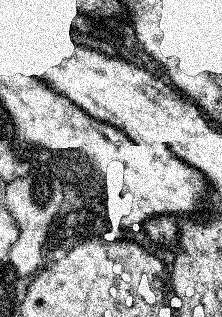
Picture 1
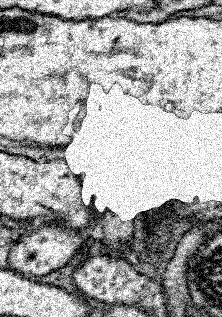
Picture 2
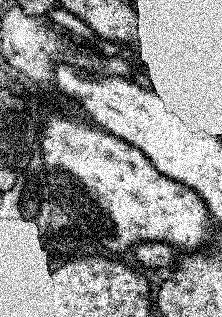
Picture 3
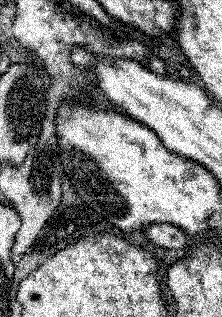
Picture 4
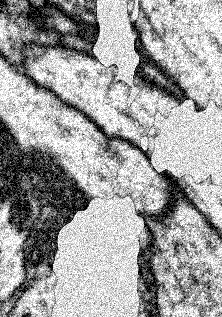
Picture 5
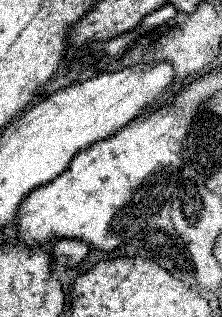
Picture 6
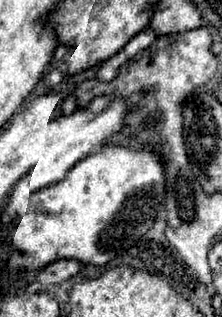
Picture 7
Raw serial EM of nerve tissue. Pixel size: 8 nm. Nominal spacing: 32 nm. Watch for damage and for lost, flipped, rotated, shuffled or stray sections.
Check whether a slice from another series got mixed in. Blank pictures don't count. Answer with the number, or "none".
2

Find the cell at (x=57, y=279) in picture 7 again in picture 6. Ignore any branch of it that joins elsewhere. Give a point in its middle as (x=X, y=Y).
(x=69, y=254)

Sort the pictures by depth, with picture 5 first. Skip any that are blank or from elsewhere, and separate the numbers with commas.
5, 1, 6, 3, 4, 7

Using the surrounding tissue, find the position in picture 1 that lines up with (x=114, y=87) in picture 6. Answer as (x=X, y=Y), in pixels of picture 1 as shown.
(x=87, y=66)

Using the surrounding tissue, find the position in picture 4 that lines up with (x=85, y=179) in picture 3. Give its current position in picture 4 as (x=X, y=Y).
(x=95, y=158)

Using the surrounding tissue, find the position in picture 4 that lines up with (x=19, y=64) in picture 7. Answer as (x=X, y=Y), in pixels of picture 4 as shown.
(x=216, y=58)

